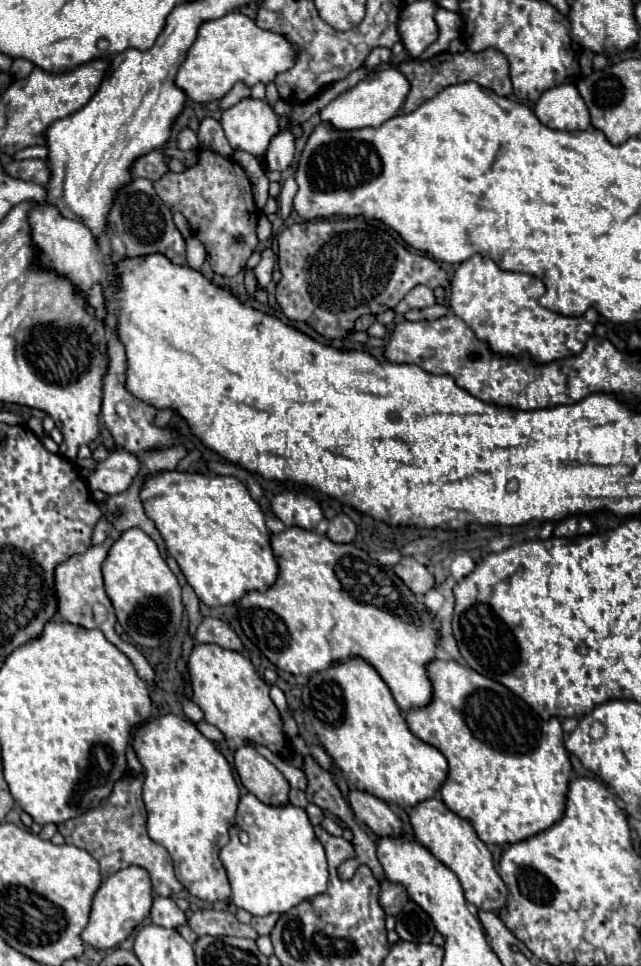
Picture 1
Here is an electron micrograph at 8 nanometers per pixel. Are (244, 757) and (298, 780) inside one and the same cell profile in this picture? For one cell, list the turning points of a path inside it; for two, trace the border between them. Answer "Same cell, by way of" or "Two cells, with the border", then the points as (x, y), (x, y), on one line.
Two cells, with the border (256, 747), (284, 775), (291, 788)

